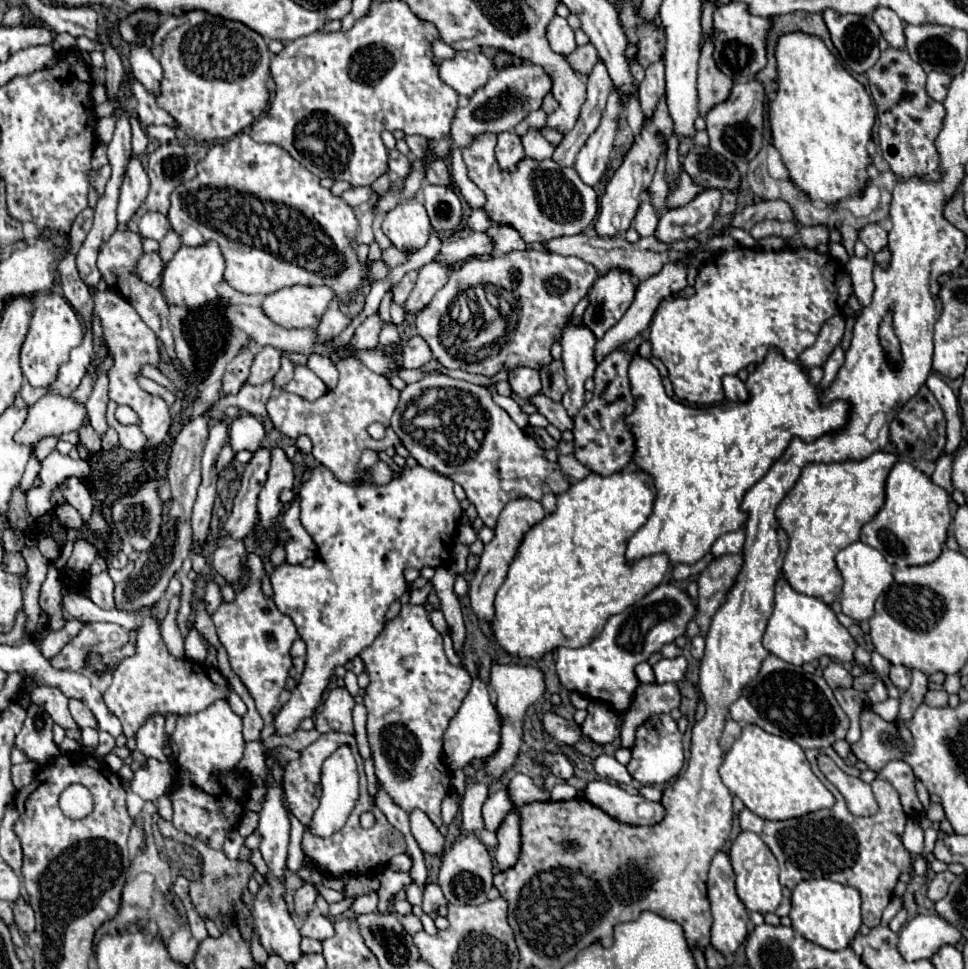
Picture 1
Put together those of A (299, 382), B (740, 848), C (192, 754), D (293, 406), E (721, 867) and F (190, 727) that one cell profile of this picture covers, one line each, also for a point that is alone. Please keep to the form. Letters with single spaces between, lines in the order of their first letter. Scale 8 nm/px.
A
B
C F
D
E

